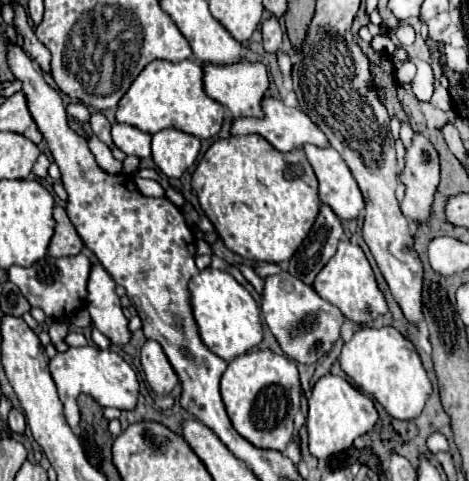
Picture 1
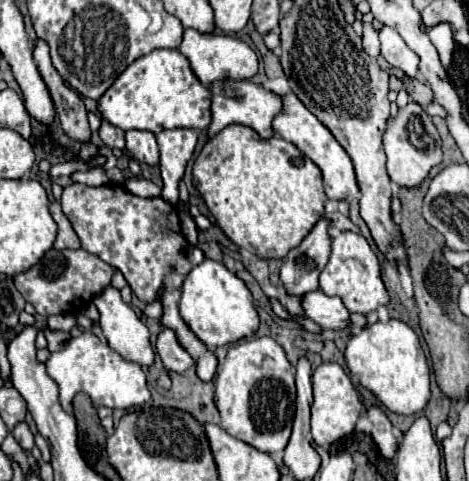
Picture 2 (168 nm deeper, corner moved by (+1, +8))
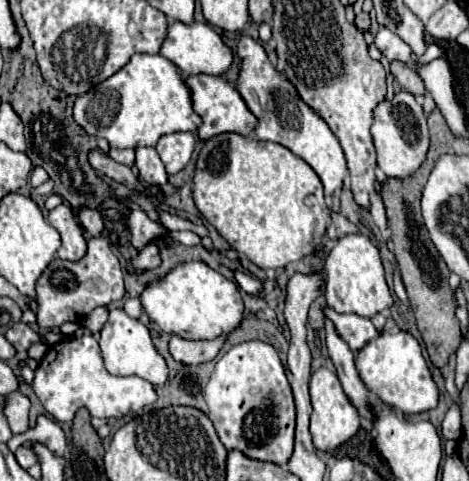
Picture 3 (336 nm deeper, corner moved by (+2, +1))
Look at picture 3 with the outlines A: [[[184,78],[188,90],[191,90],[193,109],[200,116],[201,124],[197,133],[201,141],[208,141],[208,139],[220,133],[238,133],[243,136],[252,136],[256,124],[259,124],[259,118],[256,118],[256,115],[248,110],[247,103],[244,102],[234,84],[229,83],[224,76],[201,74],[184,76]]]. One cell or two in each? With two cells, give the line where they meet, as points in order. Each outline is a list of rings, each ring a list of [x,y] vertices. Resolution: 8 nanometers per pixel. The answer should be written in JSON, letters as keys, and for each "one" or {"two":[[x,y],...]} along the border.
{"A":"one"}

